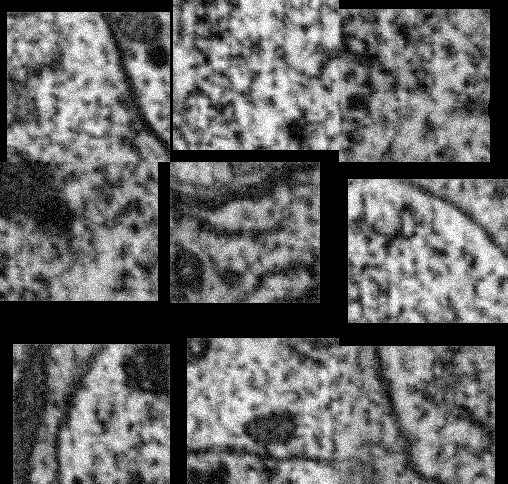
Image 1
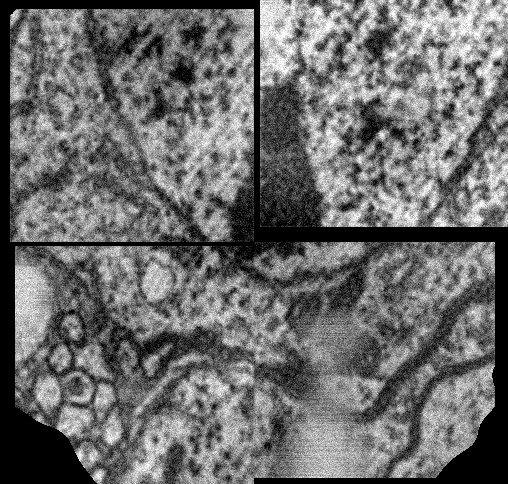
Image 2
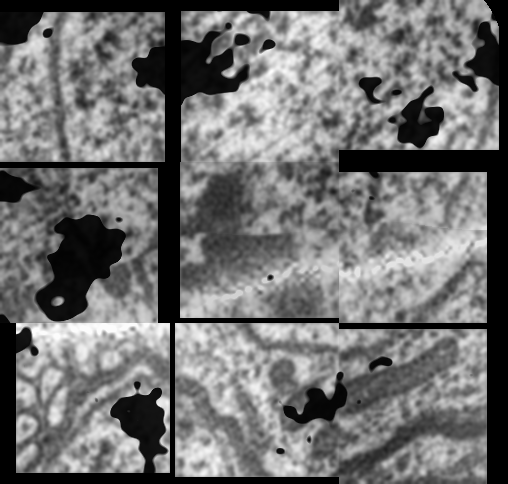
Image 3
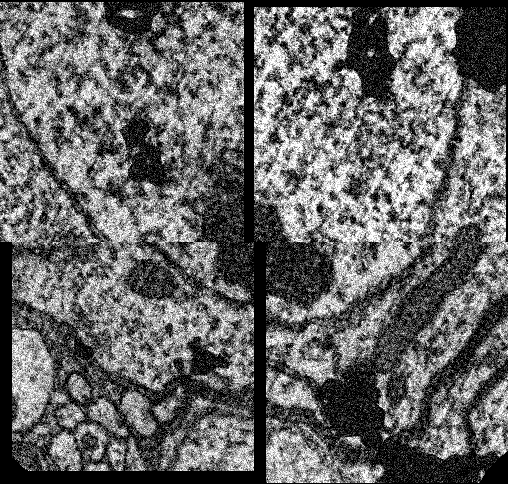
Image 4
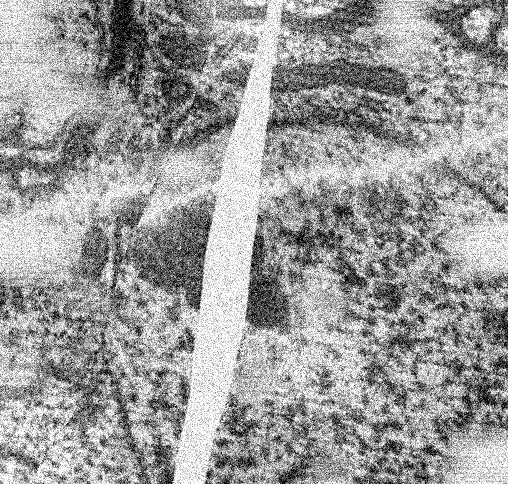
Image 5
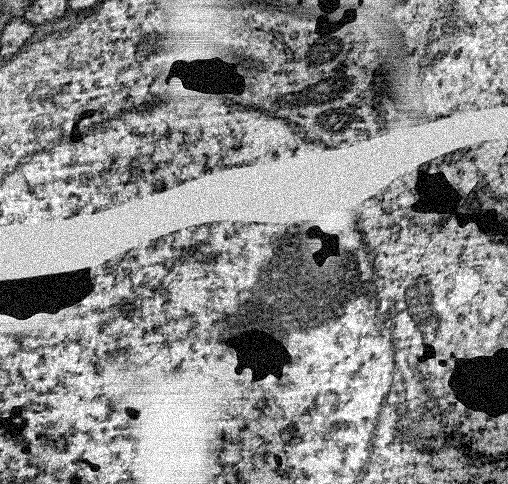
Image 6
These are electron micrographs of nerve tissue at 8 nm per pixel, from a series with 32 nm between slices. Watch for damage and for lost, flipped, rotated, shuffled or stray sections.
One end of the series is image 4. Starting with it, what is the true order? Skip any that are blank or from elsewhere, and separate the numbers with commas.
4, 1, 3, 5, 6, 2

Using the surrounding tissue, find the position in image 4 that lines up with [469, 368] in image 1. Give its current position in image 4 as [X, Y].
[364, 139]

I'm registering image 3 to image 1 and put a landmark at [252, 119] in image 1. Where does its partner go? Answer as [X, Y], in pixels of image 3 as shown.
[376, 62]

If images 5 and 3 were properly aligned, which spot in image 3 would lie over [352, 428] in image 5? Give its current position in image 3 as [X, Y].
[254, 62]

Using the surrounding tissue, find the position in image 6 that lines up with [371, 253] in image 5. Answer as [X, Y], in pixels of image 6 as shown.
[144, 266]

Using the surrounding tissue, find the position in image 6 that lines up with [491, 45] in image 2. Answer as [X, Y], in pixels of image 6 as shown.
[33, 183]

